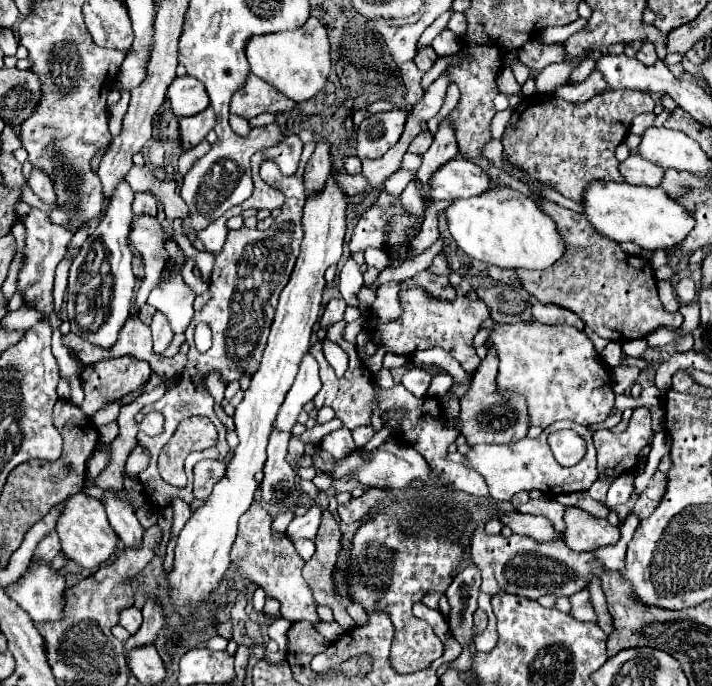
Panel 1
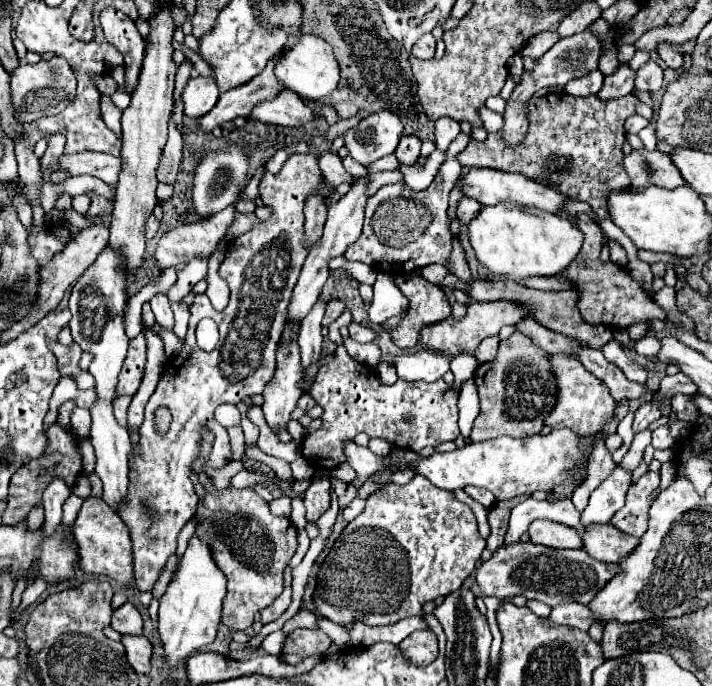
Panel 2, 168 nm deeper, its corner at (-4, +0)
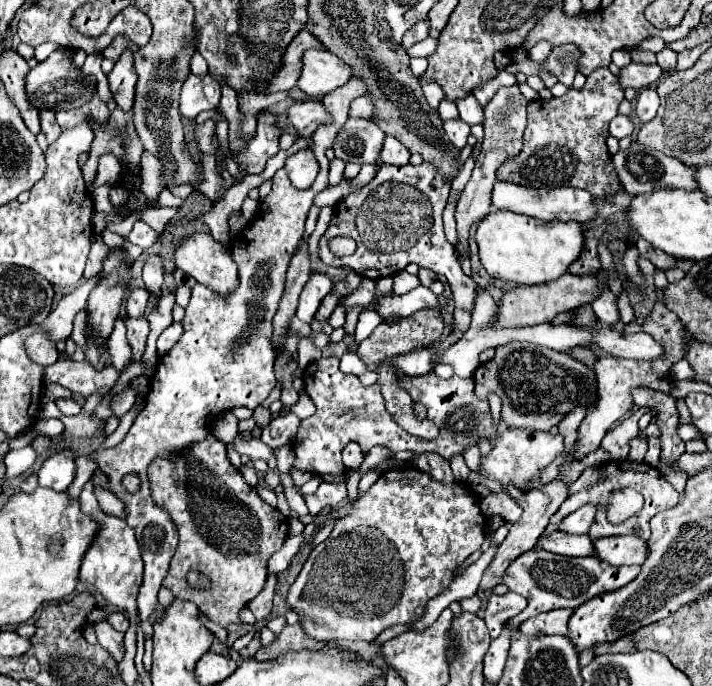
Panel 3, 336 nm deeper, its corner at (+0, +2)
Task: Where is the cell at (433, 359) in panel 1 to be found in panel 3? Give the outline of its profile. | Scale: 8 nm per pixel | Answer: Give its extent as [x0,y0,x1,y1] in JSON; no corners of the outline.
[464,446,480,471]

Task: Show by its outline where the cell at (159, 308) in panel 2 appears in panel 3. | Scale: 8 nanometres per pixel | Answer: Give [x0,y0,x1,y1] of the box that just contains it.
[143,254,163,296]

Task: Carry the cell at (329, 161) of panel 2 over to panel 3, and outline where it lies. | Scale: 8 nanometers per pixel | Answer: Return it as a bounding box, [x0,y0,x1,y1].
[285,148,319,190]

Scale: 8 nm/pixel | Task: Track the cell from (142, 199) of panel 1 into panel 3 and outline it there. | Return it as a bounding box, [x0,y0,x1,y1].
[129,220,159,250]

